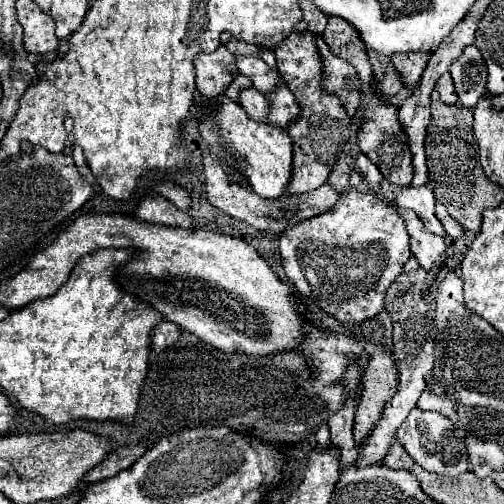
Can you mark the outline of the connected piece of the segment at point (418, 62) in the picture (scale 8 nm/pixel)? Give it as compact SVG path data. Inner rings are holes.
M397 53L393 55L393 63L397 67L397 71L401 73L403 81L409 85L409 89L413 89L417 85L417 81L421 79L421 73L425 71L427 63L429 63L429 55L427 53Z

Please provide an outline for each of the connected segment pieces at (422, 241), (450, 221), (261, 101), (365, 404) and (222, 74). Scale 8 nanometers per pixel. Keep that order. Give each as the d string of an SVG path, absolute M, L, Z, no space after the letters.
M393 203L393 207L397 209L397 213L401 215L401 219L407 225L407 233L411 235L411 251L413 251L415 259L419 261L419 265L423 269L429 271L445 255L445 249L447 249L445 239L439 237L439 235L433 235L431 231L427 231L415 211L403 209L395 203Z
M437 203L437 207L435 207L437 211L437 219L443 223L443 227L445 227L445 231L447 231L447 235L449 237L461 237L463 233L465 233L465 229L461 227L461 223L457 223L449 213L447 213L447 209L441 205L441 203Z
M251 87L251 89L241 91L239 103L241 103L241 107L247 111L247 115L249 115L251 119L261 121L261 123L263 123L263 121L269 123L269 121L267 121L267 117L269 117L269 105L265 103L265 95L261 95L259 91L255 91L255 89Z
M377 347L377 351L369 357L369 365L363 373L363 391L353 427L353 437L357 445L361 445L365 437L371 433L373 425L381 417L383 405L395 395L395 391L397 391L395 359L393 355L389 355L389 351L385 351L385 347Z
M221 45L215 53L199 53L195 57L197 91L209 99L225 93L231 81L239 75L235 55Z

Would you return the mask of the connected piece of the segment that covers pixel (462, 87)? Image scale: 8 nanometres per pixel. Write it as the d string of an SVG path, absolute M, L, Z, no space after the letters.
M475 45L465 47L465 51L459 55L449 71L453 75L459 103L465 107L475 107L487 85L487 67L481 51Z

